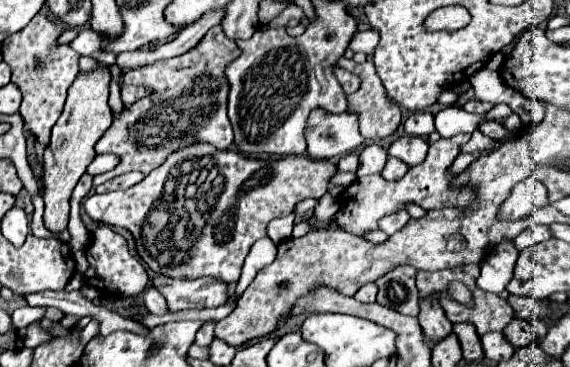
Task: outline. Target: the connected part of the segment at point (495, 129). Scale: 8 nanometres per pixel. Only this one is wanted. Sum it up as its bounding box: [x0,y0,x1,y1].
[480,121,512,141]

